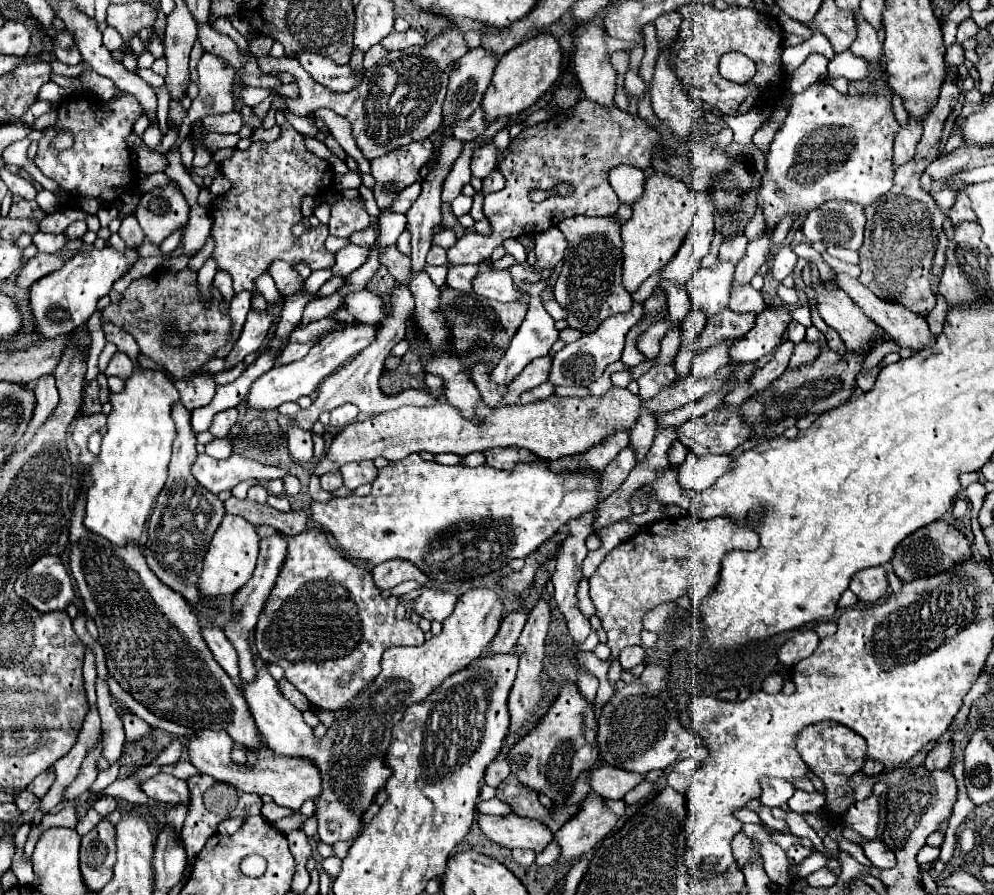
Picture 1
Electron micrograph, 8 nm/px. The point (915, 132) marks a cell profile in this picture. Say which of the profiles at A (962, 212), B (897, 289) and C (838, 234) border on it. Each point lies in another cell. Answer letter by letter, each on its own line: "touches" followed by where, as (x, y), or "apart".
A: apart
B: touches (915, 146)
C: apart

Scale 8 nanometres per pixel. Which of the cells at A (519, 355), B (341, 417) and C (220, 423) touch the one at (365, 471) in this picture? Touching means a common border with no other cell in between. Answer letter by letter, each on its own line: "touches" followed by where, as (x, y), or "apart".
A: apart
B: apart
C: apart

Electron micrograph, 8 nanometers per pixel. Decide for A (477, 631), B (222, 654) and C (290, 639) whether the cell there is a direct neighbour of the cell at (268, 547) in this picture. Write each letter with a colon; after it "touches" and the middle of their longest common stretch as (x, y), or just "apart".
A: touches (254, 668)
B: touches (235, 651)
C: touches (273, 584)

